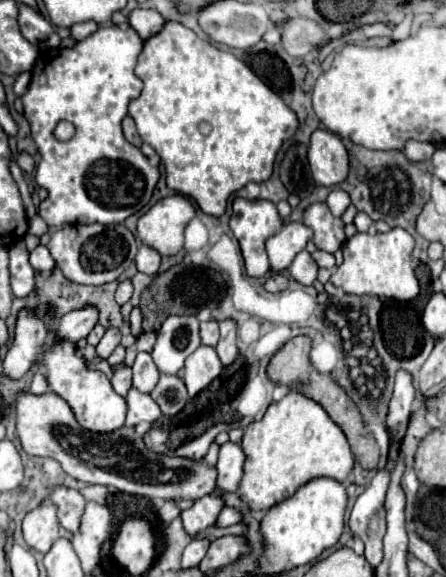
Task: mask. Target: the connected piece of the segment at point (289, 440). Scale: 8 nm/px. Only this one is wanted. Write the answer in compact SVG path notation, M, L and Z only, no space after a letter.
M294 389L288 391L288 395L282 401L272 403L260 421L252 421L246 427L242 437L242 451L246 453L246 463L238 493L252 511L268 511L270 507L288 499L296 493L296 489L300 489L304 483L316 477L330 477L340 483L346 483L354 467L354 455L340 427L332 423L332 419L328 419L328 413L316 401L304 397L300 391Z

